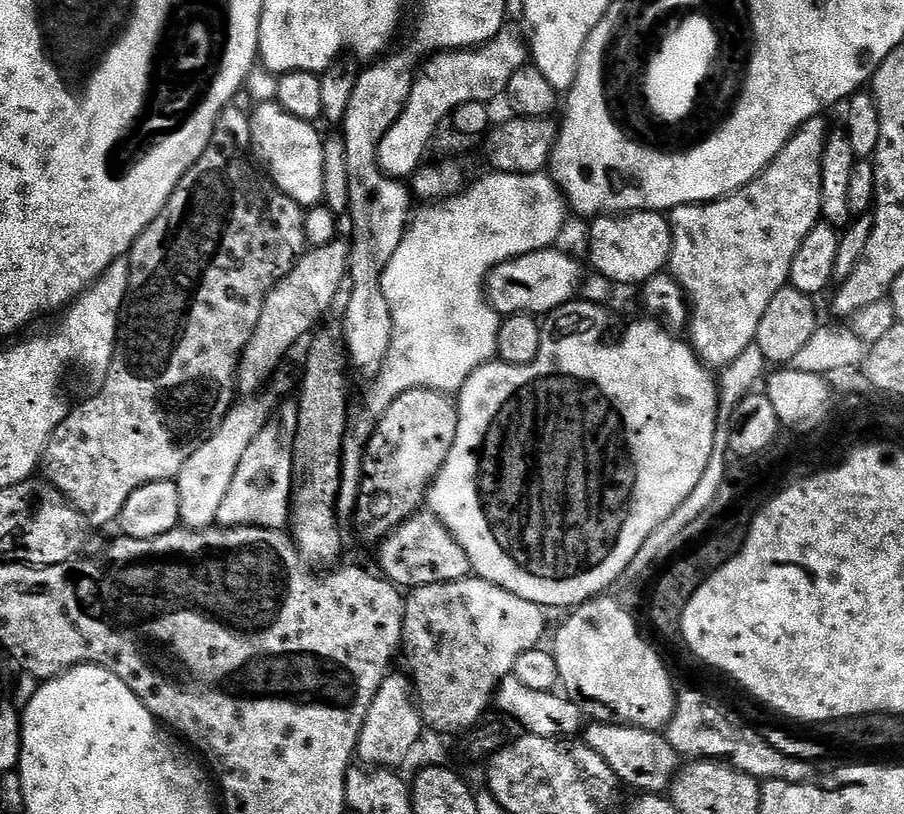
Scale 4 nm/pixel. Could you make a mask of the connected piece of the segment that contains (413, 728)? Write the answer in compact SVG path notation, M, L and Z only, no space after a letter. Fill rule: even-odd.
M395 672L386 674L372 704L367 708L363 720L362 743L368 748L369 761L402 759L415 748L426 729L419 703L412 697L413 683L405 676Z

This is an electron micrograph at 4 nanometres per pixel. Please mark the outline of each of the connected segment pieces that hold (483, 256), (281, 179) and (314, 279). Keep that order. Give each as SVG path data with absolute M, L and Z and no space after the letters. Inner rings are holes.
M497 170L492 174L472 185L469 183L463 190L441 199L441 204L432 204L419 217L417 215L381 274L380 292L388 292L386 300L392 300L393 330L391 348L386 354L386 369L396 380L404 380L404 384L419 380L422 386L456 394L472 371L495 361L502 316L492 308L485 295L490 273L500 264L519 260L522 255L557 243L556 235L564 224L566 204L553 177L548 174L508 175ZM416 300L460 300L460 308L456 308L456 304L452 304L452 308L436 308L436 320L432 320L432 316L428 316L428 320L416 320Z
M260 102L256 109L251 109L250 119L252 121L252 143L251 147L256 148L260 155L259 163L264 163L263 171L267 179L275 184L280 191L287 194L293 202L299 204L301 209L307 210L315 208L323 201L323 150L324 140L322 136L316 133L317 125L315 123L294 118L294 114L287 112L282 105L275 102Z
M337 238L323 248L309 247L304 255L264 297L258 326L244 348L238 364L238 388L252 392L275 368L280 359L299 336L307 337L317 327L316 319L331 306L332 299L347 281L350 269L350 244ZM312 328L312 329L311 329ZM309 331L309 332L308 332ZM308 332L308 333L307 333Z

